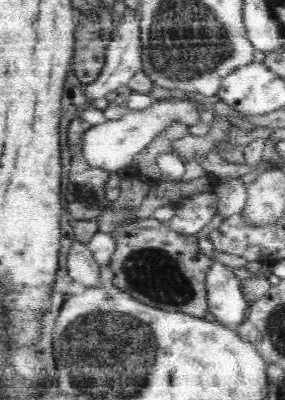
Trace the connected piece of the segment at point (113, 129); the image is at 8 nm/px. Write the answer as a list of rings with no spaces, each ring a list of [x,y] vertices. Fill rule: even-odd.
[[[189,94],[189,97],[165,97],[153,100],[145,109],[129,110],[121,119],[107,121],[104,125],[92,126],[92,129],[83,139],[82,158],[93,167],[115,171],[122,167],[131,166],[131,159],[141,153],[154,139],[159,137],[164,130],[173,125],[189,126],[200,124],[201,102],[210,103],[207,97]]]

